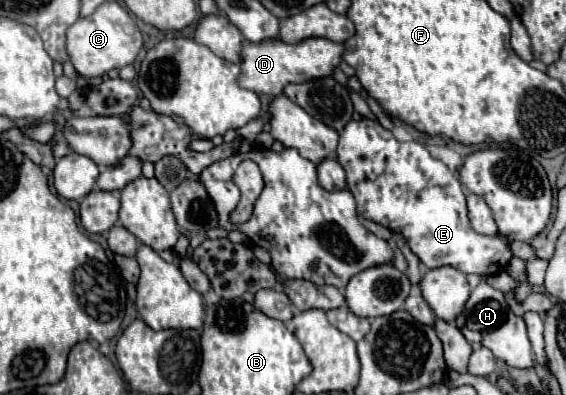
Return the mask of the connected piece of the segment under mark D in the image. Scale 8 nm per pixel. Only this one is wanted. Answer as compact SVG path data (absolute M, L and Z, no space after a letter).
M279 38L269 42L249 42L245 40L245 50L241 50L241 74L237 76L239 86L253 90L257 94L277 96L283 92L289 82L307 82L321 76L331 76L333 68L341 62L343 44L337 44L327 38L305 38L297 44L285 44Z

